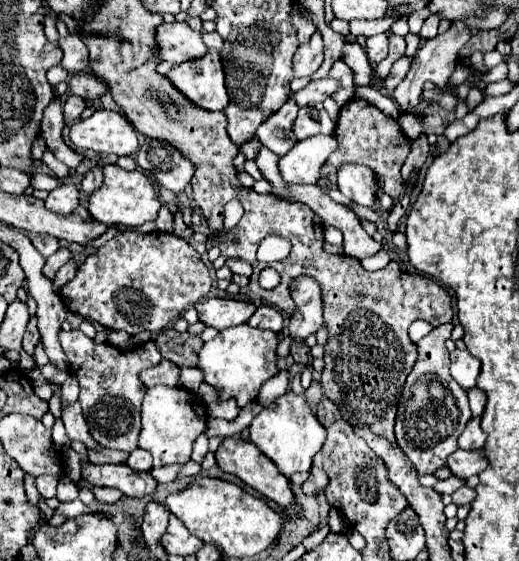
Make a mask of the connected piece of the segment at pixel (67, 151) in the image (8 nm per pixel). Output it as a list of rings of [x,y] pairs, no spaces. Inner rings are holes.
[[[54,97],[52,103],[44,109],[42,121],[40,121],[40,137],[46,141],[48,149],[54,153],[54,157],[62,163],[66,163],[68,167],[78,167],[82,163],[82,155],[78,155],[76,151],[72,151],[64,139],[62,139],[62,127],[64,127],[64,119],[62,119],[62,105],[60,105],[60,97]]]

